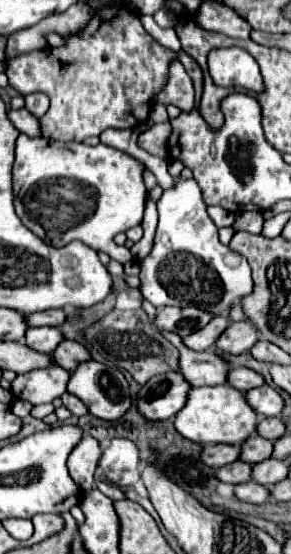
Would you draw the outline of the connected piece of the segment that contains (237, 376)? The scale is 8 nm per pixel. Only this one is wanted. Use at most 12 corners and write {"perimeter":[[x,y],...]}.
{"perimeter":[[232,368],[228,380],[242,392],[264,384],[250,368]]}

